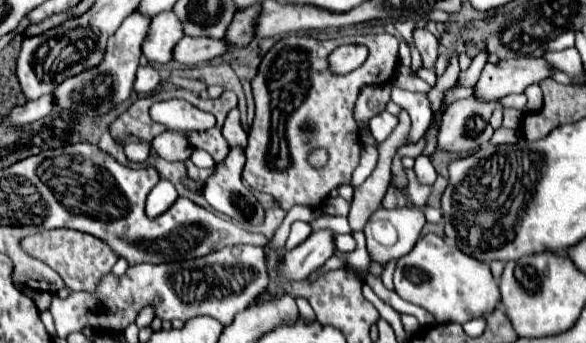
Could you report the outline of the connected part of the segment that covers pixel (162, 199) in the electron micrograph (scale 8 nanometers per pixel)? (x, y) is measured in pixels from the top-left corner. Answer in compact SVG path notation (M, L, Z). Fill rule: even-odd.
M161 180L153 190L151 194L147 196L147 216L155 218L159 214L163 214L173 202L177 200L177 190L171 182L167 180Z

